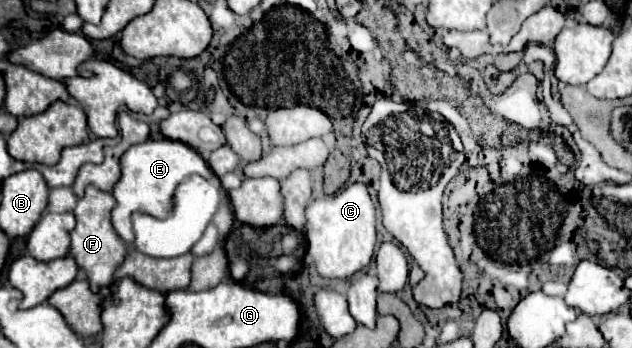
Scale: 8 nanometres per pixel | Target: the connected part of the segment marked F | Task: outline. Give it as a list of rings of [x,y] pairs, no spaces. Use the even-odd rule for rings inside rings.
[[[86,187],[84,197],[78,199],[78,205],[74,209],[76,215],[76,227],[70,231],[72,245],[70,245],[70,255],[74,257],[76,265],[86,273],[90,289],[98,293],[100,287],[112,285],[112,275],[116,267],[124,261],[126,257],[126,243],[114,233],[114,227],[110,223],[110,213],[114,209],[114,197],[112,193],[104,193],[96,187]]]

